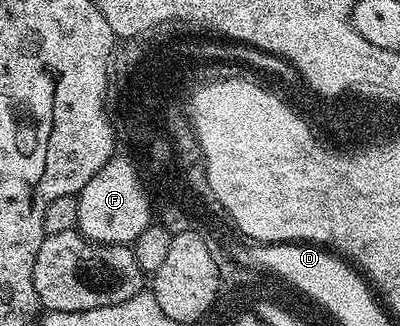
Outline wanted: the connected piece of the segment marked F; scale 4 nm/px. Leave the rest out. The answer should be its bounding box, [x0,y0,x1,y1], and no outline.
[77,157,153,246]

